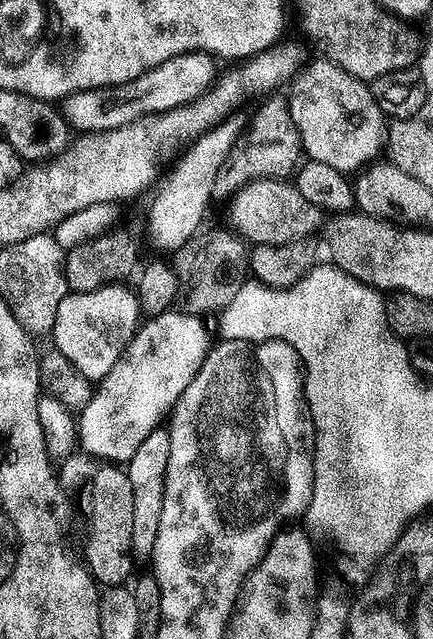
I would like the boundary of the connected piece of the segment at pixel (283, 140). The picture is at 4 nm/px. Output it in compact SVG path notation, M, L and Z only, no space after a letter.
M286 100L267 101L250 120L238 143L217 173L215 193L238 194L251 181L287 179L296 172L301 161L299 132L287 110Z

